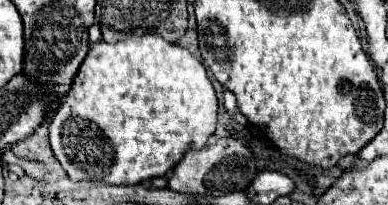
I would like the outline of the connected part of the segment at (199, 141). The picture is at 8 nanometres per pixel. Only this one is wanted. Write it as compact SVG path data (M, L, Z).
M156 34L130 36L116 44L96 42L50 120L50 144L72 182L140 184L166 176L186 150L204 148L216 128L216 110L218 100L206 68L186 48L170 44Z

